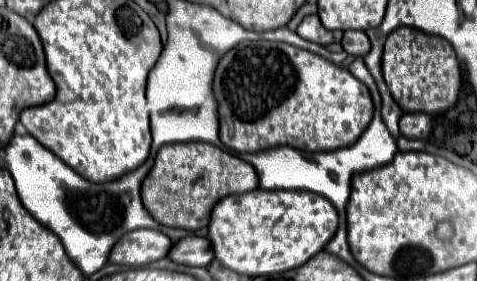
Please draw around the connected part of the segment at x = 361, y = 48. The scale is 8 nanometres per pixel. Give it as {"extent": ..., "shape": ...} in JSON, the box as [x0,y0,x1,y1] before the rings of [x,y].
{"extent":[341,31,371,57],"shape":[[[345,31],[343,39],[341,39],[341,45],[349,55],[355,55],[355,57],[367,55],[369,47],[371,47],[369,39],[363,31]]]}

